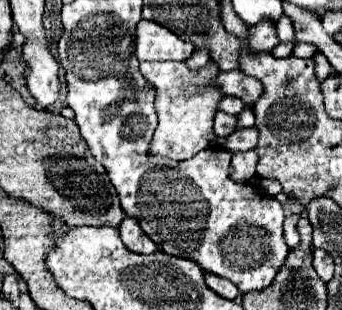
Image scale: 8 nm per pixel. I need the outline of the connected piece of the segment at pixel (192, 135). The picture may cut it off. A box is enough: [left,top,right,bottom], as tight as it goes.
[141,61,223,159]

